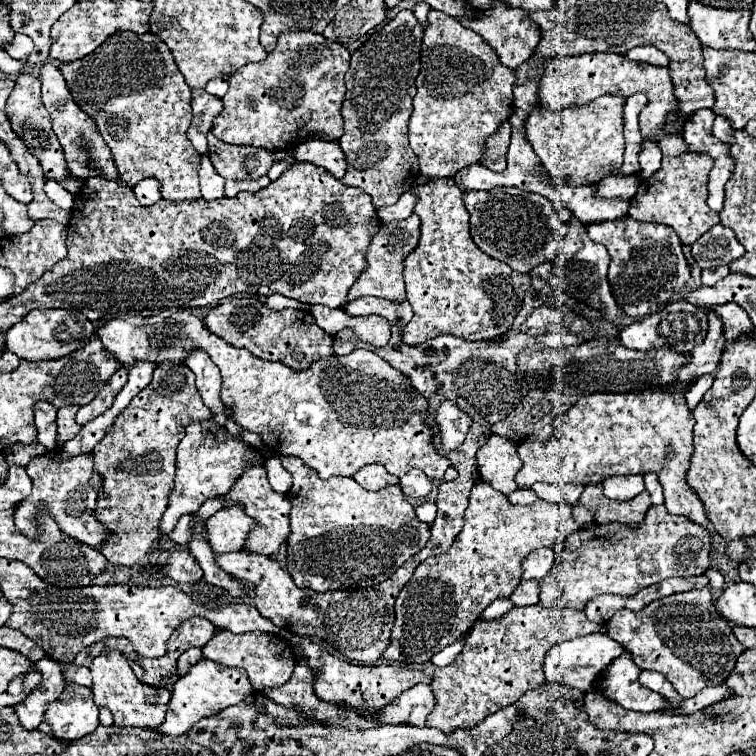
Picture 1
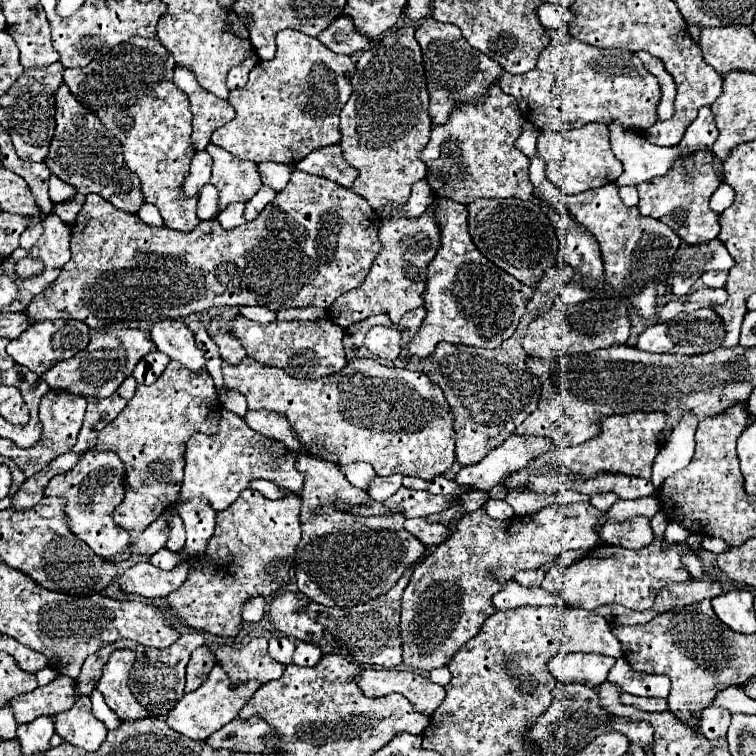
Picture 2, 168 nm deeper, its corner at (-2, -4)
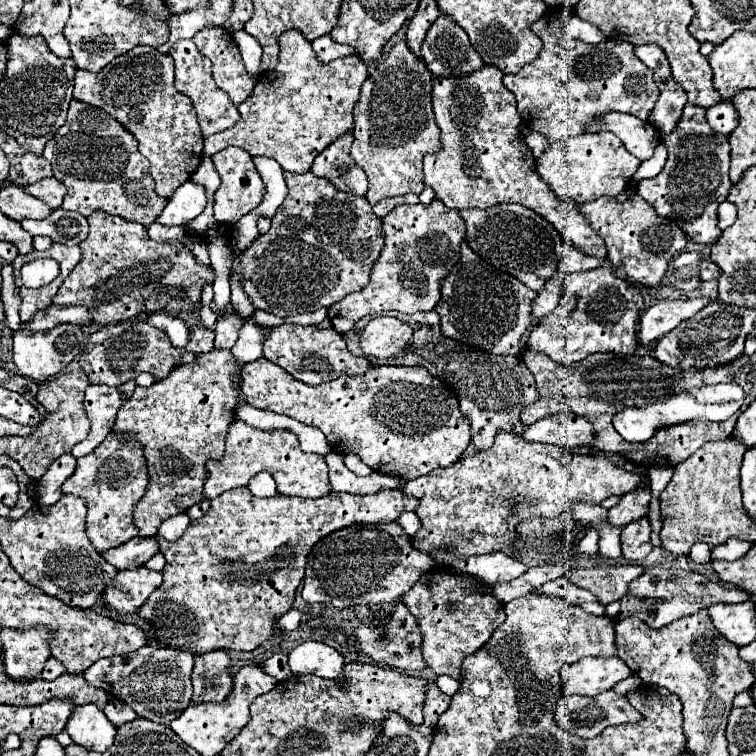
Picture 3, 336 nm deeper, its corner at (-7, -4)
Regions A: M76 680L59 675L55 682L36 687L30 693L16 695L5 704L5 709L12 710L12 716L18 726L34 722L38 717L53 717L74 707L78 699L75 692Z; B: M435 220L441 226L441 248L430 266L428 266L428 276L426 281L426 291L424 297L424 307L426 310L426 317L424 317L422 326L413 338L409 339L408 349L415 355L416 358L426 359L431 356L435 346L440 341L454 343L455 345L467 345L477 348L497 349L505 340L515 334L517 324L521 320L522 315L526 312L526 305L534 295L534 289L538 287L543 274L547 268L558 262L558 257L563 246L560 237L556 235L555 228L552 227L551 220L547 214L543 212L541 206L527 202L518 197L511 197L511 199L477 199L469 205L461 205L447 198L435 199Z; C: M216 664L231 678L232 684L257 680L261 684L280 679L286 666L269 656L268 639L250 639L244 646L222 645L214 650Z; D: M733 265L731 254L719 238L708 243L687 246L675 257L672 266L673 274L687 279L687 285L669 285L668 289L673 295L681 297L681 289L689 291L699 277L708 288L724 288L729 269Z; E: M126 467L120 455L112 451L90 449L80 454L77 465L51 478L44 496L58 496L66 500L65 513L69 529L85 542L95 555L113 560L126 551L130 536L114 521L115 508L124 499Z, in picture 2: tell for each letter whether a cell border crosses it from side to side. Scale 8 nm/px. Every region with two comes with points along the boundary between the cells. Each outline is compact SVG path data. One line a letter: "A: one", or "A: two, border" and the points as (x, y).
A: one
B: two, border (467, 206), (468, 235), (474, 246), (488, 260), (533, 290)
C: one
D: two, border (727, 272), (723, 269), (711, 269), (702, 272), (699, 276)
E: one

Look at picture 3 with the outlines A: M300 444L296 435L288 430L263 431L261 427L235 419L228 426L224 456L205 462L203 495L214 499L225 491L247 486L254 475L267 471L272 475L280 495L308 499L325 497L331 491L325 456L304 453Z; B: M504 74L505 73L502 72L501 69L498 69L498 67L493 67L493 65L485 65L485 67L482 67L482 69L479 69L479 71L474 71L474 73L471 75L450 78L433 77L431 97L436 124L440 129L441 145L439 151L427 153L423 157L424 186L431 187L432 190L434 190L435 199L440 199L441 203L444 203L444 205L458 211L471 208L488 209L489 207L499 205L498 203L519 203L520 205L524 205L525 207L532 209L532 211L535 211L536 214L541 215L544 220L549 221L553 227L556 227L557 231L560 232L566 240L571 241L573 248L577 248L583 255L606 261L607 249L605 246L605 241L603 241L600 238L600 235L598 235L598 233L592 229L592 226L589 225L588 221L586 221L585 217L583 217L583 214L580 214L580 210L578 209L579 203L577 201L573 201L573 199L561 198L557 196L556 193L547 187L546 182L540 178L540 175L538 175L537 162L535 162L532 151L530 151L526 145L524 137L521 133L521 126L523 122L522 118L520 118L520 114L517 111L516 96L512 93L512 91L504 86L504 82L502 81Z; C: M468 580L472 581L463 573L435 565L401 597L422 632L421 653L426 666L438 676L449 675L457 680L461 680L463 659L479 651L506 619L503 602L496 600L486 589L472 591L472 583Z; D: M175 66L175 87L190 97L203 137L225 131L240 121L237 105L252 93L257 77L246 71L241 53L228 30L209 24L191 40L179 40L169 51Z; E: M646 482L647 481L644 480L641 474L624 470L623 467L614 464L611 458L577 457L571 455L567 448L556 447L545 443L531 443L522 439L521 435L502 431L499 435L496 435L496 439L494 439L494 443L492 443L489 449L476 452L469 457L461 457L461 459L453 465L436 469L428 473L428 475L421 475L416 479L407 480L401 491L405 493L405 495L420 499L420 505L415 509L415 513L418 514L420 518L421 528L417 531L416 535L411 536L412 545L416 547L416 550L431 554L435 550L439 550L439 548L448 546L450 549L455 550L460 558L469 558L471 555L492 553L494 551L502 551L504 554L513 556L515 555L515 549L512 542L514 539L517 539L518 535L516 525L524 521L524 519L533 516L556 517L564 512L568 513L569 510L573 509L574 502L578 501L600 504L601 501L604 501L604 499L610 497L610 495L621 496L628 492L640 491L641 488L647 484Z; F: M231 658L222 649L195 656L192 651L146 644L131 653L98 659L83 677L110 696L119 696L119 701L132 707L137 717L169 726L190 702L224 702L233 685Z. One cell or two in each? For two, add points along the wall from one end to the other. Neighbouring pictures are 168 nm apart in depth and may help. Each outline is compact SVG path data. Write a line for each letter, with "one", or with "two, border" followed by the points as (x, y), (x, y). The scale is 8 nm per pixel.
A: one
B: one
C: one
D: two, border (190, 40), (210, 62), (210, 71), (215, 84), (236, 105)
E: one
F: two, border (195, 656), (190, 675), (190, 684), (192, 686), (191, 701)

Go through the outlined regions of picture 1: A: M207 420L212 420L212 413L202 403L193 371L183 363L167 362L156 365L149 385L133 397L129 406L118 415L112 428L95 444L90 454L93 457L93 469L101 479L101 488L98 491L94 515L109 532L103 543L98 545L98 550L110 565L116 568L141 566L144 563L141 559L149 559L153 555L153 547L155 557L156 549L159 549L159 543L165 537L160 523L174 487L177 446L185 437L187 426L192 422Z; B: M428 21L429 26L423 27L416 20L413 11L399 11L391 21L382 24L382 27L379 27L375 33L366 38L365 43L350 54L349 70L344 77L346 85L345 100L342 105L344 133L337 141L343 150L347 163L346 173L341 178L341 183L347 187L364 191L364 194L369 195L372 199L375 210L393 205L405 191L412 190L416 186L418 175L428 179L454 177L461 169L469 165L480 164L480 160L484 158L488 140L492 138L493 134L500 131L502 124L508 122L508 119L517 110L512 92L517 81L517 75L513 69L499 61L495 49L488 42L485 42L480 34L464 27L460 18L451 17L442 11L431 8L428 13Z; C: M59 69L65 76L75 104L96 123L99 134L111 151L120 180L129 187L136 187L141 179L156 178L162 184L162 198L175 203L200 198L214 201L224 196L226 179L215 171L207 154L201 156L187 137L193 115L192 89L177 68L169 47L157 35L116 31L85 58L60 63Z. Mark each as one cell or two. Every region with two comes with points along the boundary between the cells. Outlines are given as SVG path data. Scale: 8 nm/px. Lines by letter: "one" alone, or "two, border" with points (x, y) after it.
A: one
B: two, border (424, 27), (412, 110), (407, 121), (408, 145), (417, 157), (420, 174)
C: two, border (202, 156), (197, 171), (199, 190), (202, 197)

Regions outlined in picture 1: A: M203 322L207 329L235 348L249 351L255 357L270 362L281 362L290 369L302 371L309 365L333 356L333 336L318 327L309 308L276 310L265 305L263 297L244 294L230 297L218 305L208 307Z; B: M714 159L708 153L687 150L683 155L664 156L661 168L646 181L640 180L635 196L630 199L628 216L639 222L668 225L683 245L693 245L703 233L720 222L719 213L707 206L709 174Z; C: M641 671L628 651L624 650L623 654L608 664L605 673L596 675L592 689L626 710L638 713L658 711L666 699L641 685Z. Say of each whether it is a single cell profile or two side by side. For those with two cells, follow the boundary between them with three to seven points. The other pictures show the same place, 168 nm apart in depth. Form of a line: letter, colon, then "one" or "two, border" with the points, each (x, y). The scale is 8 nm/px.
A: one
B: one
C: one

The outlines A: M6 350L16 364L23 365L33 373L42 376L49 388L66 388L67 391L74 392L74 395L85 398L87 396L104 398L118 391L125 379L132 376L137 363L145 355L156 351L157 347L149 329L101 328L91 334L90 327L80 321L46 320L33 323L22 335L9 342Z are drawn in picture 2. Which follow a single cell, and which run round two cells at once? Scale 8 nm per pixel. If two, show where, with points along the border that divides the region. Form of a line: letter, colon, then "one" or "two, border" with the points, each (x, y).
A: two, border (91, 334), (88, 343), (82, 349), (79, 349), (69, 358), (55, 362), (42, 376)

